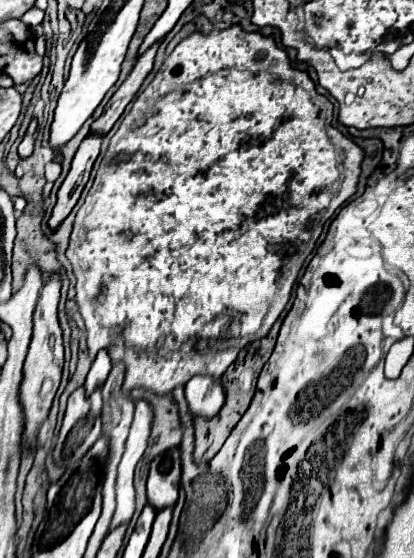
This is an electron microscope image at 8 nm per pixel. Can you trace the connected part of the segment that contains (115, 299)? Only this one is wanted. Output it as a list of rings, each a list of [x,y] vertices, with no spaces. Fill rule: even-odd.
[[[240,24],[228,26],[228,28],[212,32],[212,34],[192,32],[190,36],[186,36],[172,50],[172,54],[166,56],[162,68],[156,72],[154,80],[146,86],[146,90],[136,96],[130,116],[132,118],[142,116],[142,118],[136,120],[136,124],[132,124],[132,128],[128,128],[128,132],[124,132],[124,136],[120,136],[120,132],[116,132],[112,136],[110,146],[104,154],[104,160],[100,162],[100,168],[96,172],[94,184],[88,192],[88,198],[76,214],[74,230],[70,236],[68,250],[66,250],[66,256],[72,264],[72,272],[76,276],[76,304],[78,304],[78,310],[82,314],[82,320],[84,320],[86,332],[88,332],[88,356],[90,356],[90,360],[94,360],[98,350],[108,350],[112,364],[122,362],[126,368],[124,384],[122,384],[126,394],[132,392],[134,388],[144,388],[158,396],[164,396],[164,394],[172,392],[174,388],[184,386],[196,374],[220,380],[222,374],[226,372],[226,368],[236,360],[236,356],[242,348],[262,339],[270,332],[272,324],[276,322],[276,318],[284,310],[286,302],[290,300],[292,286],[298,278],[298,272],[310,250],[315,247],[317,238],[322,233],[323,225],[356,192],[360,164],[364,160],[364,150],[350,136],[343,134],[332,125],[333,113],[332,103],[316,91],[316,86],[310,80],[308,72],[292,66],[288,54],[276,46],[274,36],[264,36],[260,32],[246,32],[246,30],[242,30]]]

